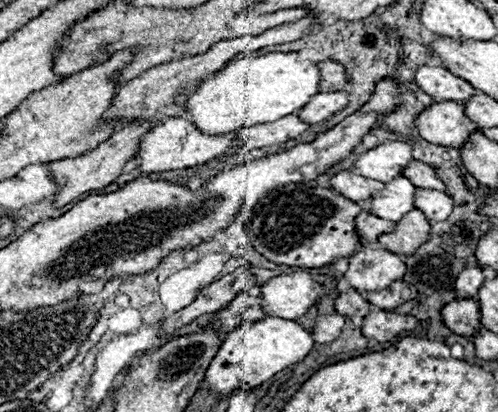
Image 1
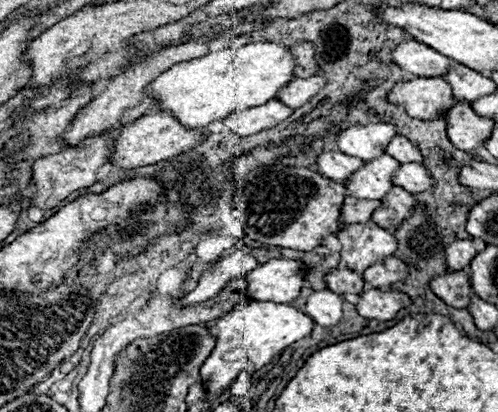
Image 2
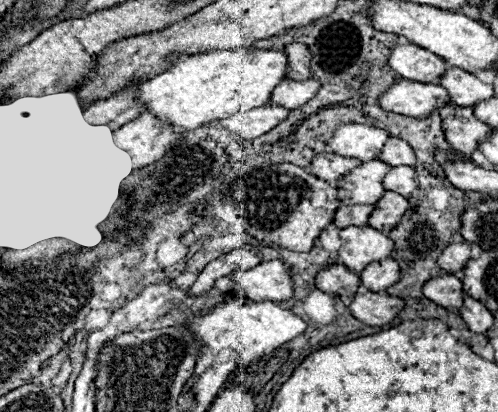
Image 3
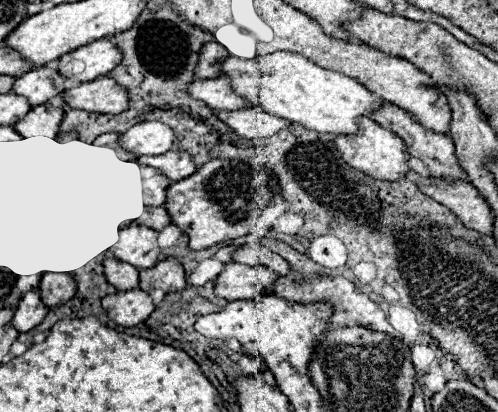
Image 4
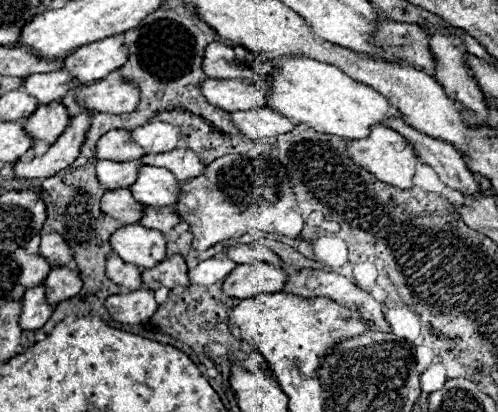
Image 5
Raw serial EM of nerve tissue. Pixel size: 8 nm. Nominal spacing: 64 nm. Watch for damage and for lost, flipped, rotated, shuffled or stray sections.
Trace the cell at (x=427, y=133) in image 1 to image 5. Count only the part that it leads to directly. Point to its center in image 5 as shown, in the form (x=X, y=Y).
(x=112, y=96)

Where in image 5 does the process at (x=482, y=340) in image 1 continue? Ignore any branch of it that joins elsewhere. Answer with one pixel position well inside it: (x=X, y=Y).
(x=35, y=312)

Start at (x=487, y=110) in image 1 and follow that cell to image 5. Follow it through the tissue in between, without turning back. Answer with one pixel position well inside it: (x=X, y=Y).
(x=46, y=88)

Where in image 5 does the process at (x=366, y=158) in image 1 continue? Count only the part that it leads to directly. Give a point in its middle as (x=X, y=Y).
(x=157, y=136)

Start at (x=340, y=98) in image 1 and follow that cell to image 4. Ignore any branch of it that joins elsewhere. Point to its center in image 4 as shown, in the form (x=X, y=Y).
(x=216, y=94)

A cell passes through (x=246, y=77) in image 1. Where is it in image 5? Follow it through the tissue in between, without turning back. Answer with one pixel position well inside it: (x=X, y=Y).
(x=320, y=96)

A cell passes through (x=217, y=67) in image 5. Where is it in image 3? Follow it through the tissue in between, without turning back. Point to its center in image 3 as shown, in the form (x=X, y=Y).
(x=300, y=57)

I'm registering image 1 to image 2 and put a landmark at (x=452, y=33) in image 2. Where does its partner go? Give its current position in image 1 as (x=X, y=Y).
(x=466, y=58)

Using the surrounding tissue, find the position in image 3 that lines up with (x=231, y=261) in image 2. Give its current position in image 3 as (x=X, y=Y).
(x=230, y=260)

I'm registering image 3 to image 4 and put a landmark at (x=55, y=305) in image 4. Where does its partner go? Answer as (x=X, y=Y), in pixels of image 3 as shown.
(x=442, y=305)

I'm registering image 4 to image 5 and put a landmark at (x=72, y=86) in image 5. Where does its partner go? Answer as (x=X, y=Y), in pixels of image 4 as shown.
(x=72, y=86)

